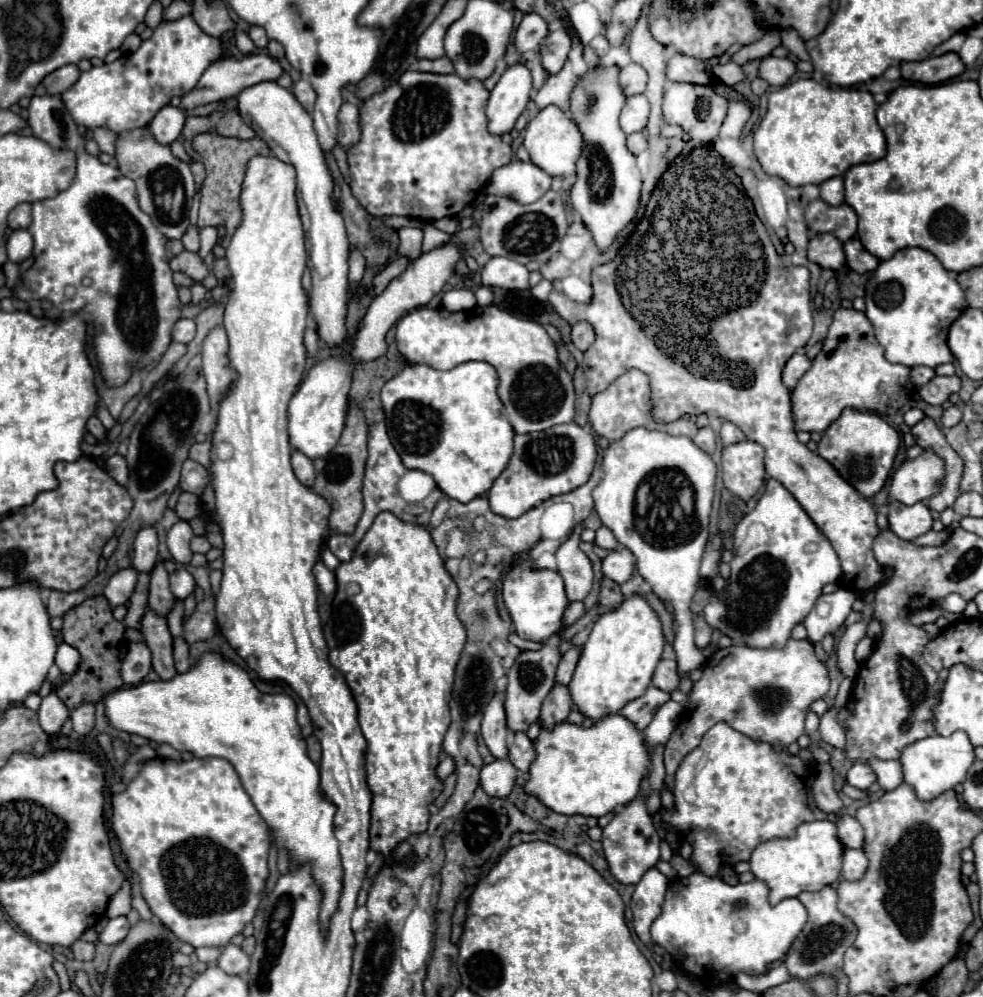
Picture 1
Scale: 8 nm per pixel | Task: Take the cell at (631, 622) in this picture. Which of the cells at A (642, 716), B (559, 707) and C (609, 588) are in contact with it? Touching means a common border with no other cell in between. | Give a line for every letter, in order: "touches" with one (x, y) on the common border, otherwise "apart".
A: touches (633, 699)
B: touches (571, 696)
C: touches (618, 604)

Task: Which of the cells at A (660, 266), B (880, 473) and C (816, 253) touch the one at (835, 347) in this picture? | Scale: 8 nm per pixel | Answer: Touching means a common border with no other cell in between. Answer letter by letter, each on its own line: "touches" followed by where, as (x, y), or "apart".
A: touches (791, 412)
B: touches (856, 409)
C: apart

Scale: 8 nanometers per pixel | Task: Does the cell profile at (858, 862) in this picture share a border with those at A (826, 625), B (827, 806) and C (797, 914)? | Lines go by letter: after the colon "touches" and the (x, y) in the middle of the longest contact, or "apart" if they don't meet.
A: apart
B: apart
C: apart

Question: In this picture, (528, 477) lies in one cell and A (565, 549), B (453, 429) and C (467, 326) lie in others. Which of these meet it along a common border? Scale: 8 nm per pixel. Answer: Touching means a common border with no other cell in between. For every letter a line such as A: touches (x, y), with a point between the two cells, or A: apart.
A: apart
B: touches (505, 467)
C: touches (543, 429)

